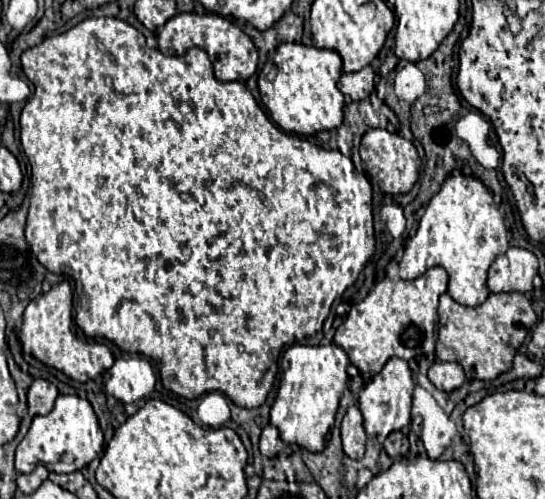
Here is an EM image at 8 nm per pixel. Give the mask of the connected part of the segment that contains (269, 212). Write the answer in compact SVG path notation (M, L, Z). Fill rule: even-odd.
M90 17L66 33L44 39L40 45L22 53L22 71L34 83L34 95L20 116L20 143L32 167L26 241L48 271L64 275L74 283L78 297L78 307L74 307L76 325L86 337L104 337L122 351L142 353L154 359L164 387L176 395L196 399L202 393L220 391L234 405L248 409L260 407L266 399L262 379L270 365L278 361L282 347L314 335L320 319L328 317L332 301L356 283L360 271L374 255L369 179L364 175L360 179L351 158L340 151L322 149L276 127L244 83L220 83L214 77L212 63L200 47L192 47L182 57L162 55L158 49L150 49L144 35L122 19Z

